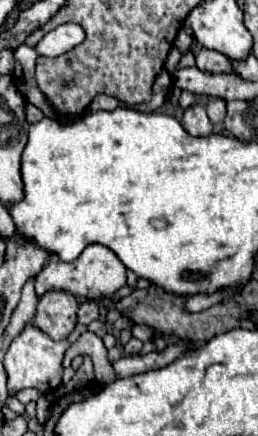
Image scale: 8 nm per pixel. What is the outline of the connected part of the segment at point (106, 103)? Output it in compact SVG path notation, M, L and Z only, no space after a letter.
M103 94L102 99L94 99L92 105L90 105L90 111L100 111L100 109L106 109L106 111L114 111L116 107L123 107L124 103L116 99L116 97Z

